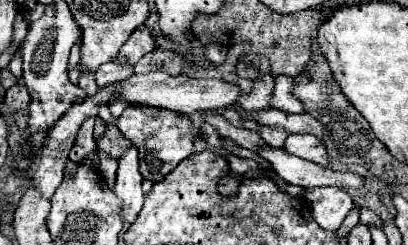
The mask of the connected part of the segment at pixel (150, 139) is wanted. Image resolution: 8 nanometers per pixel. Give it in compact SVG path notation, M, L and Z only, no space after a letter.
M128 106L122 112L122 116L114 120L112 126L116 126L126 138L130 138L136 144L140 156L140 174L144 176L144 180L152 180L152 182L164 180L166 174L170 174L184 158L192 154L192 146L194 146L192 122L184 114L176 114L172 110L160 110L160 114L152 118L140 112L138 108Z

